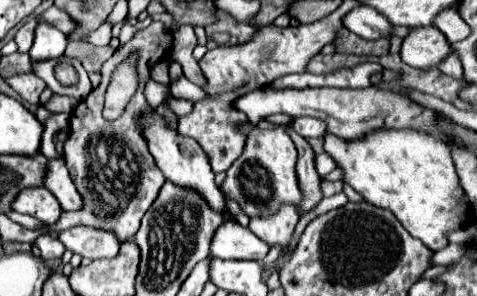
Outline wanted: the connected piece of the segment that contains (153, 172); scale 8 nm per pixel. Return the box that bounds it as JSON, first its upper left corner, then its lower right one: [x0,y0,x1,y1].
[49,22,173,240]

